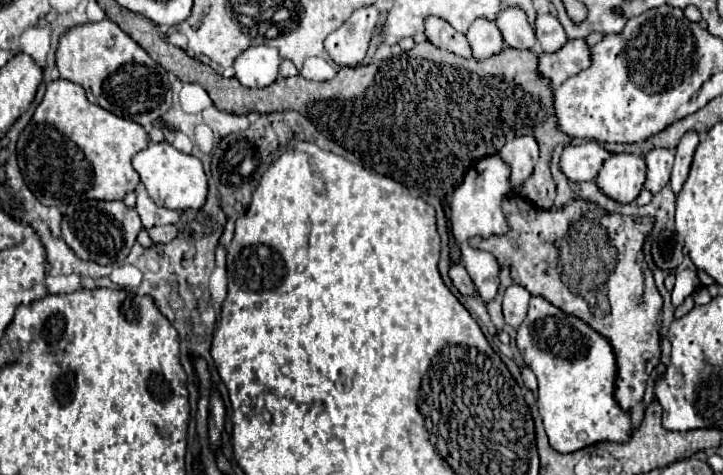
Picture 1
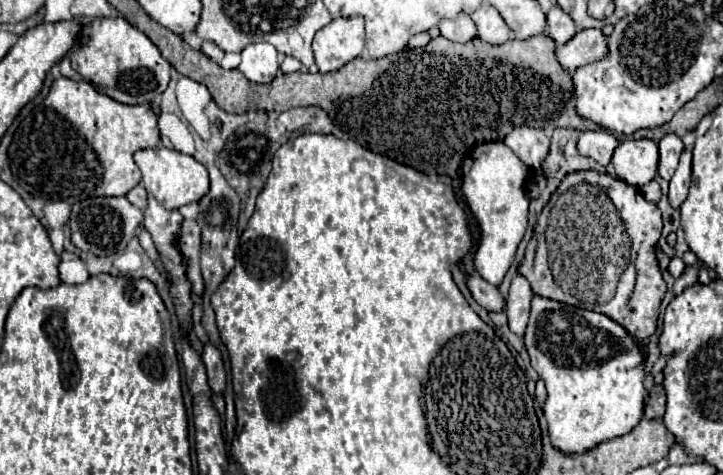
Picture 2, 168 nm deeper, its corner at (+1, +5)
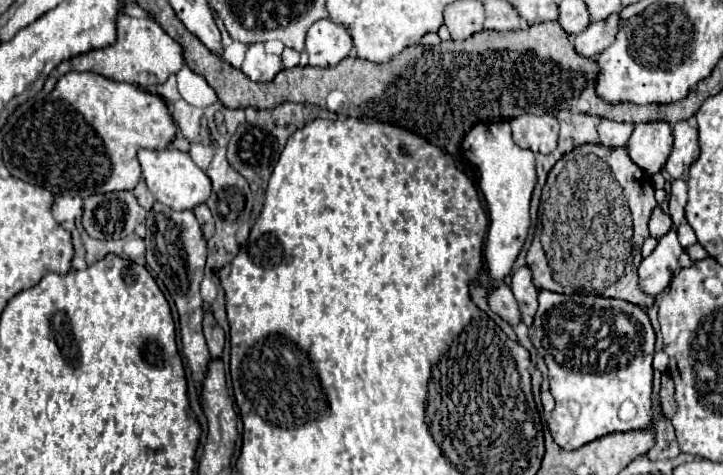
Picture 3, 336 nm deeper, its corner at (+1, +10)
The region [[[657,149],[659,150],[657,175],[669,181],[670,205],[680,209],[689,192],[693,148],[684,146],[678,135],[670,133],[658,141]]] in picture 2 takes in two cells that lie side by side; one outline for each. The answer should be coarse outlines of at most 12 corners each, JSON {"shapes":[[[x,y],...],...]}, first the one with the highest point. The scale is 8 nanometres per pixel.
{"shapes":[[[666,134],[658,141],[657,175],[671,180],[684,151],[682,139]],[[685,146],[669,180],[670,205],[680,209],[691,182],[693,148]]]}

